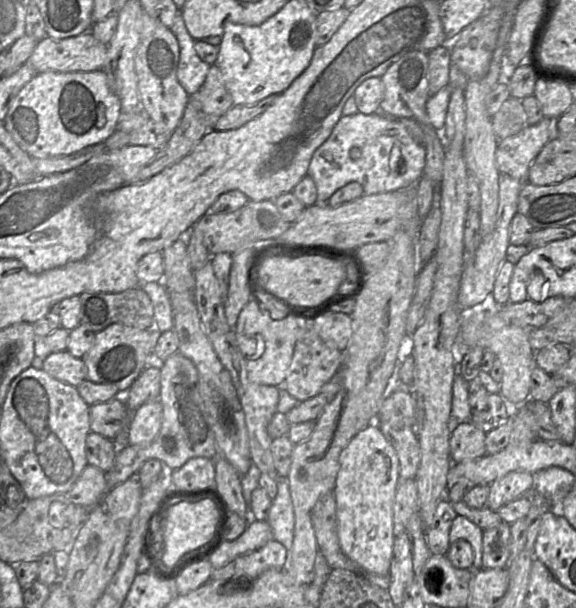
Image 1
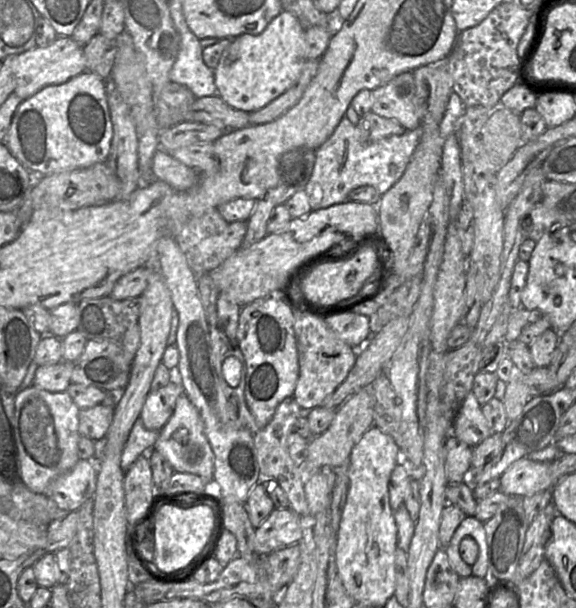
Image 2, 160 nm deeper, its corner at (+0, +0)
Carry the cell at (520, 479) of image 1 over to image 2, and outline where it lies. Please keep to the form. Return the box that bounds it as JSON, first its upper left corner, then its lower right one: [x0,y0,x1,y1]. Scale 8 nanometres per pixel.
[499,458,552,497]

